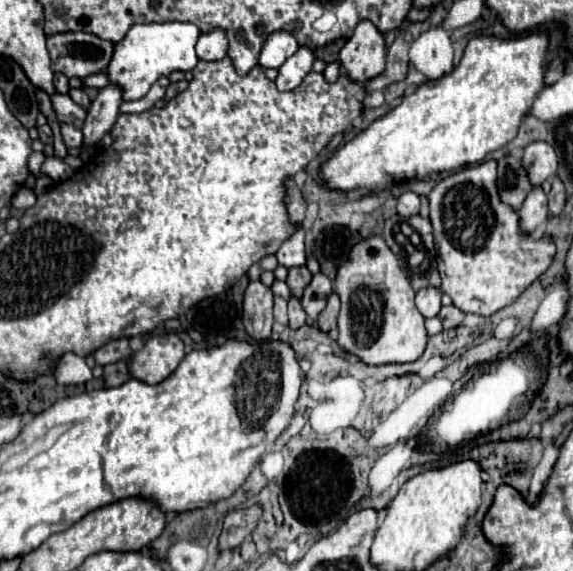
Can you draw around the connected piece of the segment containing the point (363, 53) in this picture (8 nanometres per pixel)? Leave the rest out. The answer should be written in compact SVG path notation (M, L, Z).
M361 21L353 35L347 39L339 53L339 63L349 77L357 83L365 83L385 69L385 39L383 33L371 23Z

